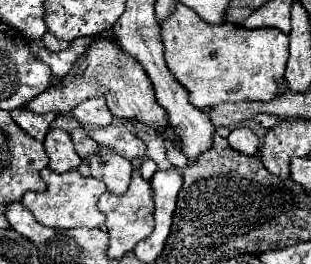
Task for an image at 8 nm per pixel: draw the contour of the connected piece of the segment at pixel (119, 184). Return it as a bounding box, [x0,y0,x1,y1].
[89,147,133,195]

